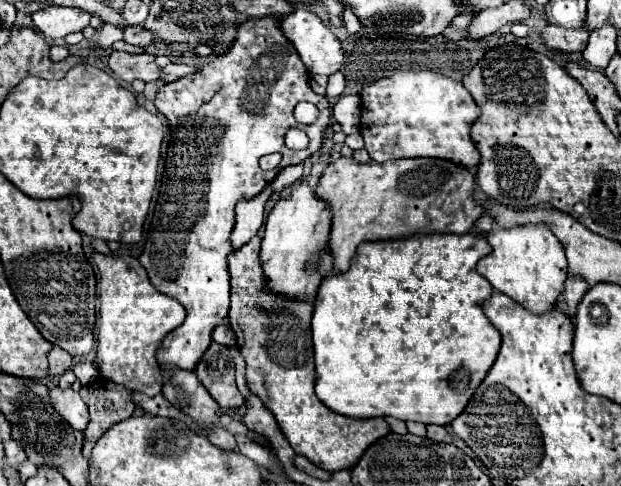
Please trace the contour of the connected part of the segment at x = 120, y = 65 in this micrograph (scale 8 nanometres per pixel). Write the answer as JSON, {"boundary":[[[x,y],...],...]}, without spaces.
{"boundary":[[[111,52],[109,68],[117,74],[117,78],[125,82],[133,82],[135,78],[143,82],[153,82],[159,78],[159,66],[155,64],[153,54],[127,54],[127,52]]]}

